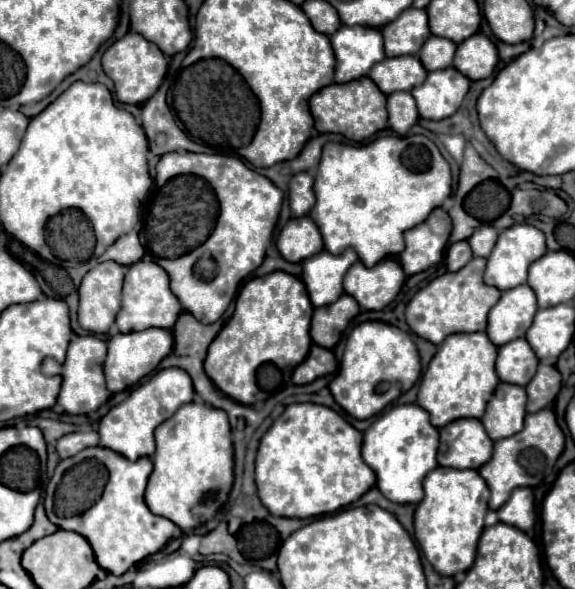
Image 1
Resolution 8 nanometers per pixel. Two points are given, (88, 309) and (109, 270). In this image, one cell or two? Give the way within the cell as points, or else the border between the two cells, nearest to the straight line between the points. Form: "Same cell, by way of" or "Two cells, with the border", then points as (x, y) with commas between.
Same cell, by way of (110, 289)

